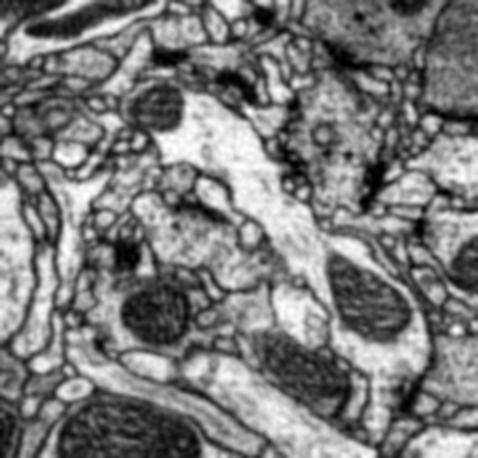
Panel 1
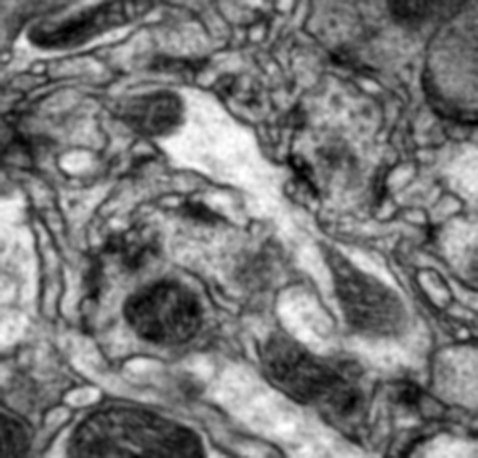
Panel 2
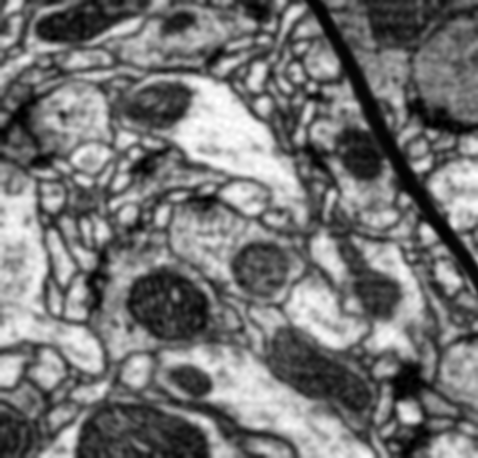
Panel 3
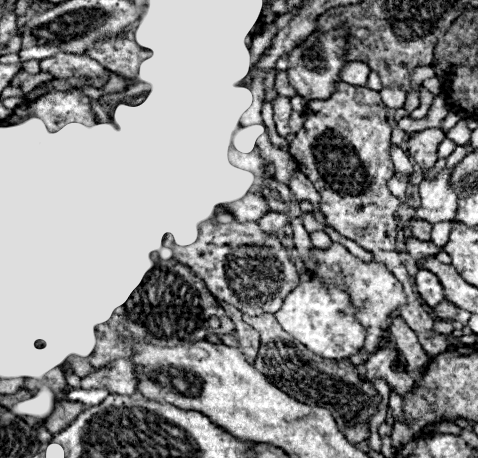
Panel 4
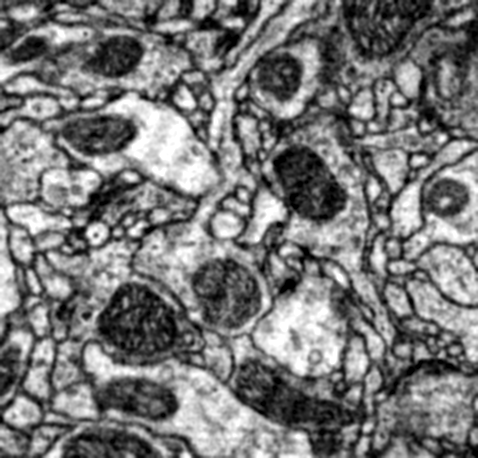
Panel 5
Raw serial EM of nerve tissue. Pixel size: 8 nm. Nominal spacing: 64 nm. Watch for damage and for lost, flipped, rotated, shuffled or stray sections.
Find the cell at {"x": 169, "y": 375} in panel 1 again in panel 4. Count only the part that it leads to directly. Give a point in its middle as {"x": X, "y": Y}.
{"x": 121, "y": 378}

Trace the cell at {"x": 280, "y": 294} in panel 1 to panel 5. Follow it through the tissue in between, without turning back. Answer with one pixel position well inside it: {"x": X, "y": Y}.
{"x": 303, "y": 332}

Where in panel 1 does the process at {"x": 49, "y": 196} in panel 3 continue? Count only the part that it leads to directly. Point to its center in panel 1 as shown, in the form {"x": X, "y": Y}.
{"x": 26, "y": 175}

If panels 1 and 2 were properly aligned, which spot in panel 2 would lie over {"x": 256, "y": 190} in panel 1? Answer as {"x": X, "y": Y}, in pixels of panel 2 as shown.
{"x": 260, "y": 195}

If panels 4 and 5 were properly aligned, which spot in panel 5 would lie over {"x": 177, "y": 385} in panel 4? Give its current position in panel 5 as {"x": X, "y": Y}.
{"x": 151, "y": 406}

